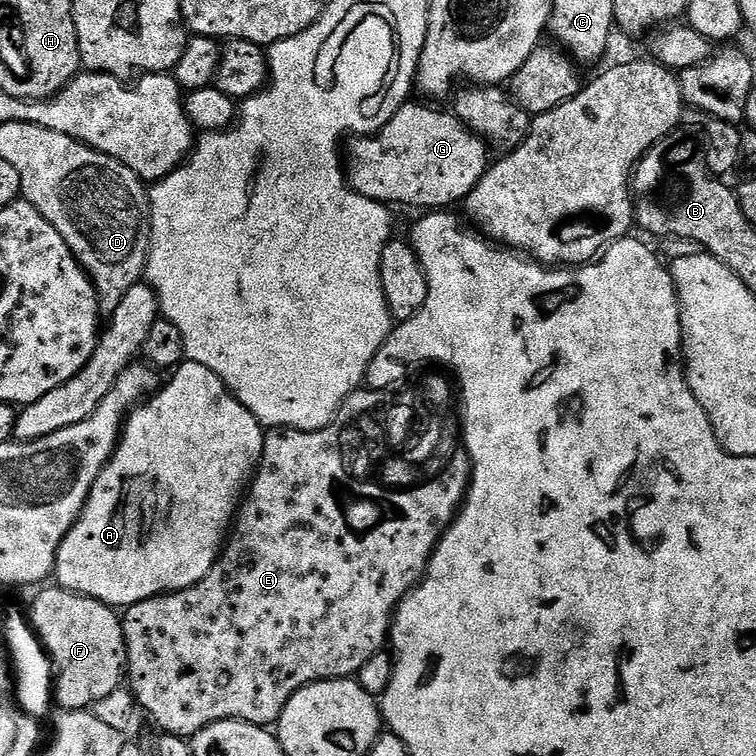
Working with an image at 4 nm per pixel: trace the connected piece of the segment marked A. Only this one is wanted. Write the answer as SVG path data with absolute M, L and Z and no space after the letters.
M185 359L171 373L171 376L172 381L169 384L167 381L151 399L141 403L127 417L115 451L98 474L80 516L72 523L72 528L62 538L56 550L54 580L59 587L83 596L89 596L117 610L123 610L132 604L149 600L155 596L166 596L170 592L181 592L190 586L194 586L202 578L206 578L206 574L214 566L216 557L220 555L221 547L226 540L226 533L229 531L238 511L238 505L245 495L246 485L251 481L256 466L260 463L265 429L262 427L260 420L254 418L254 414L250 414L250 410L246 410L246 406L242 406L242 402L238 402L232 397L228 387L218 378L218 374L214 374L214 370L206 370L206 366Z

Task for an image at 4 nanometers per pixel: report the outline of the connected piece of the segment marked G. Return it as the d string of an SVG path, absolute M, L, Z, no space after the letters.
M413 102L404 103L394 114L394 118L390 118L390 122L386 122L386 126L382 126L379 132L375 134L358 134L351 137L344 146L342 158L344 161L345 177L348 184L356 192L362 194L363 197L380 203L387 203L395 206L400 202L408 206L418 206L420 210L440 210L452 206L452 203L459 203L468 196L470 190L481 180L490 167L490 150L487 143L474 132L469 132L467 126L457 118L451 111L443 112L440 108L431 108L428 104L412 104Z

